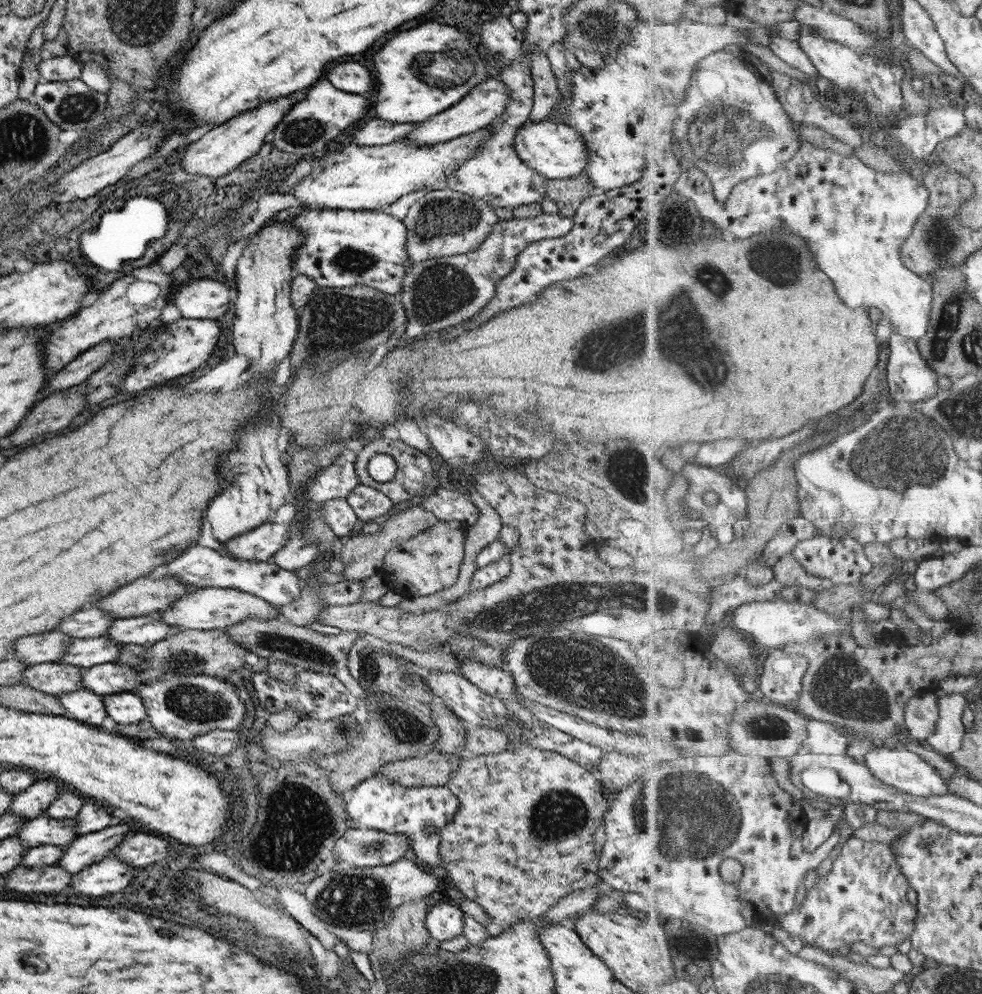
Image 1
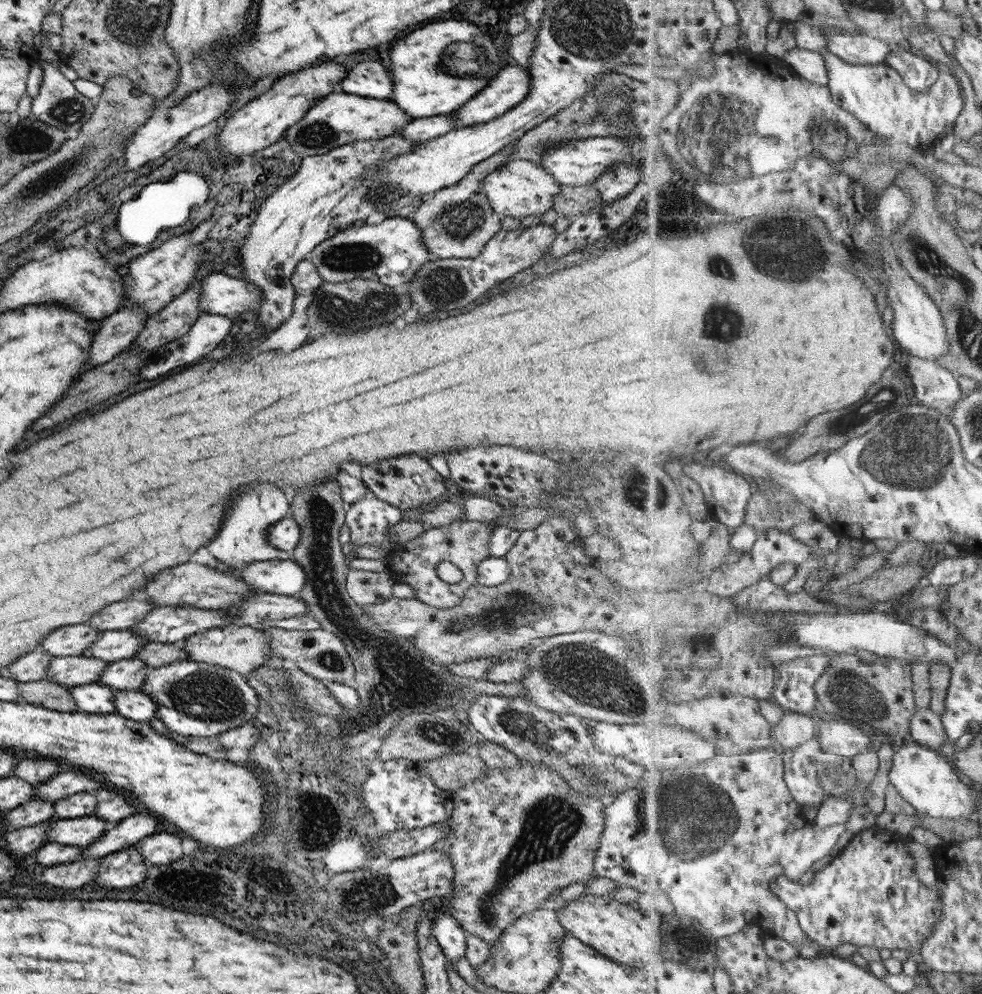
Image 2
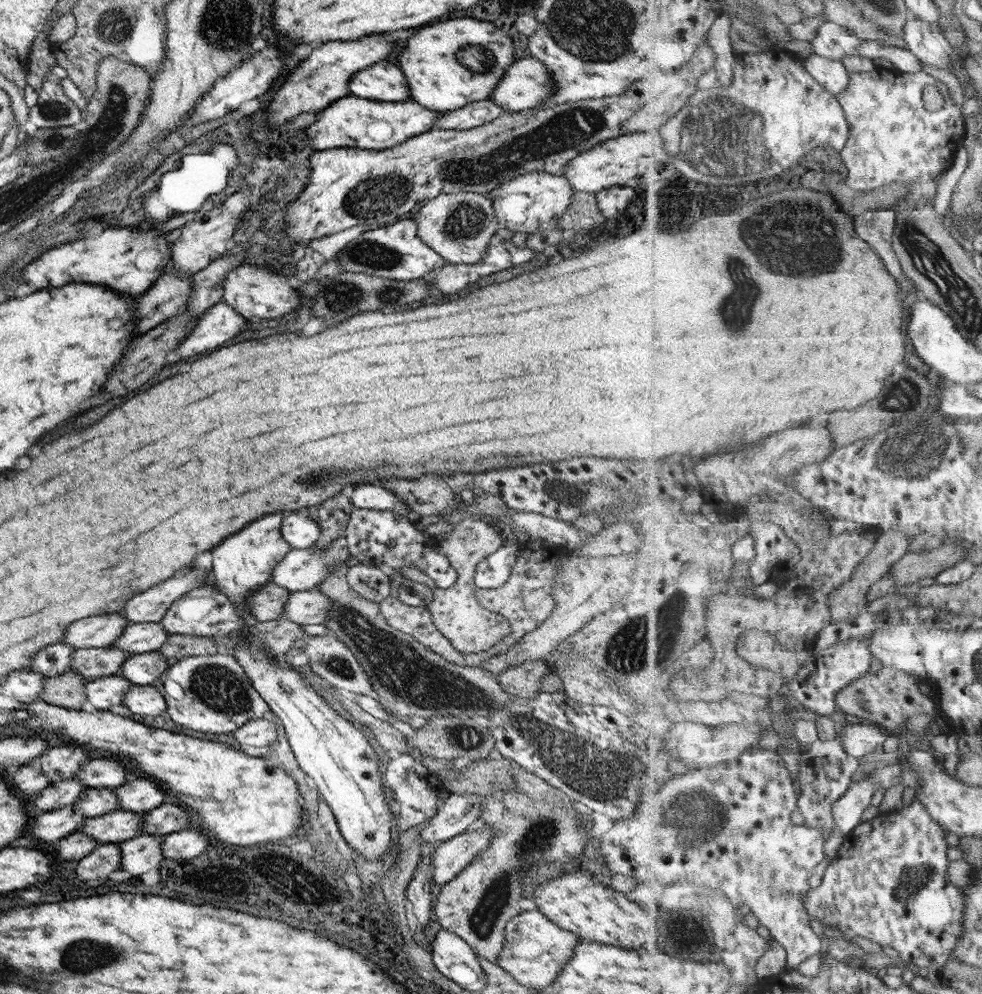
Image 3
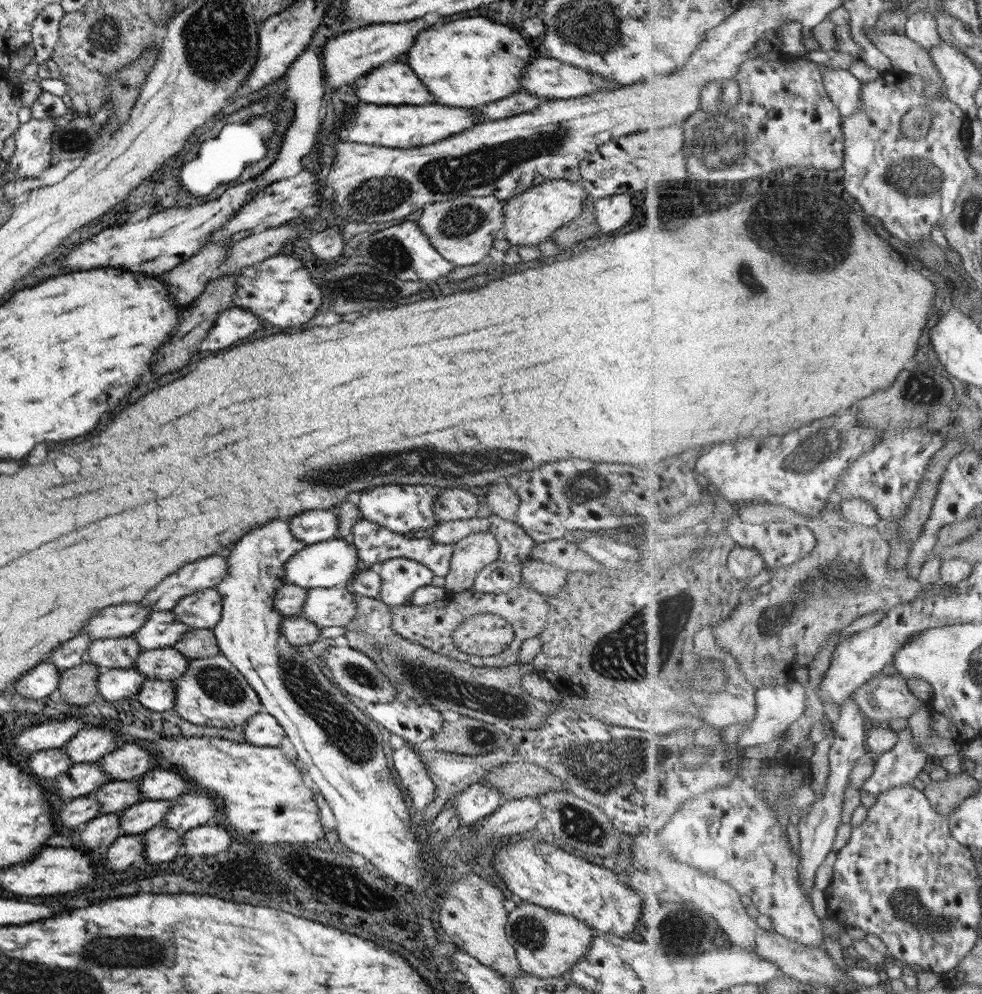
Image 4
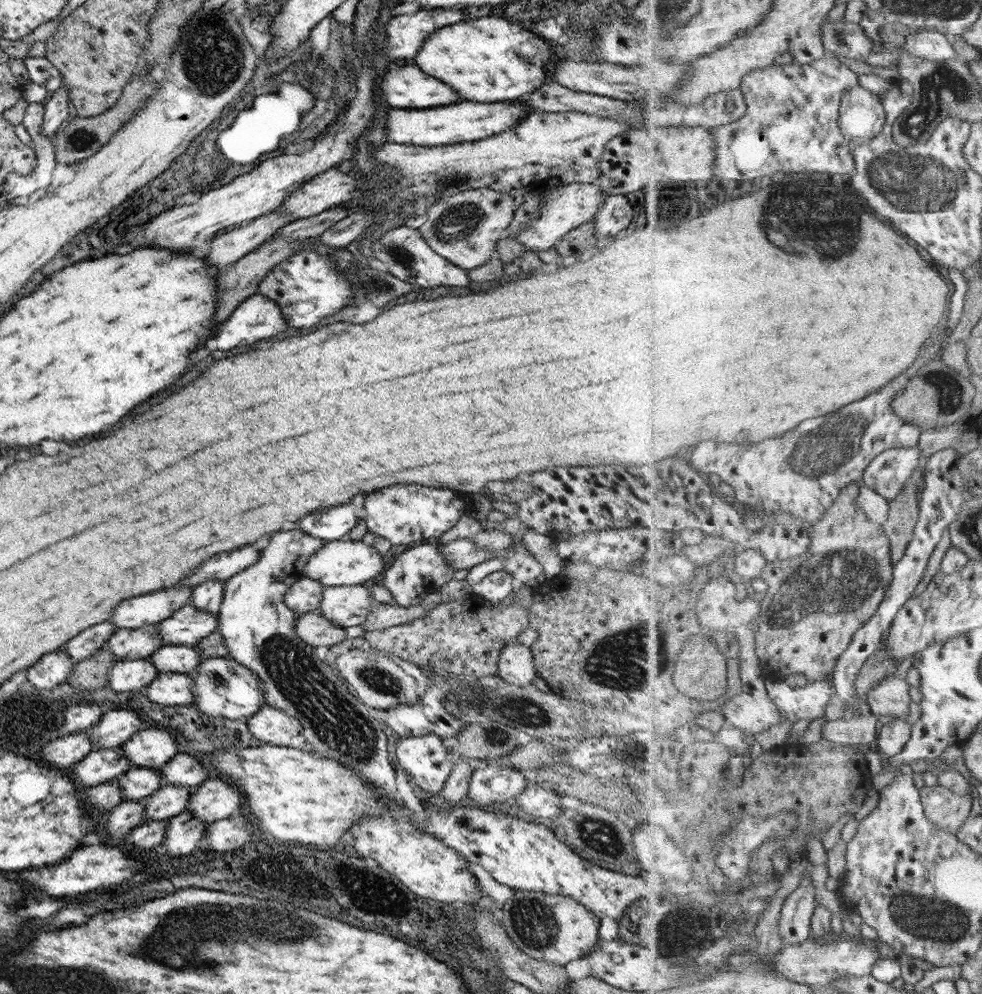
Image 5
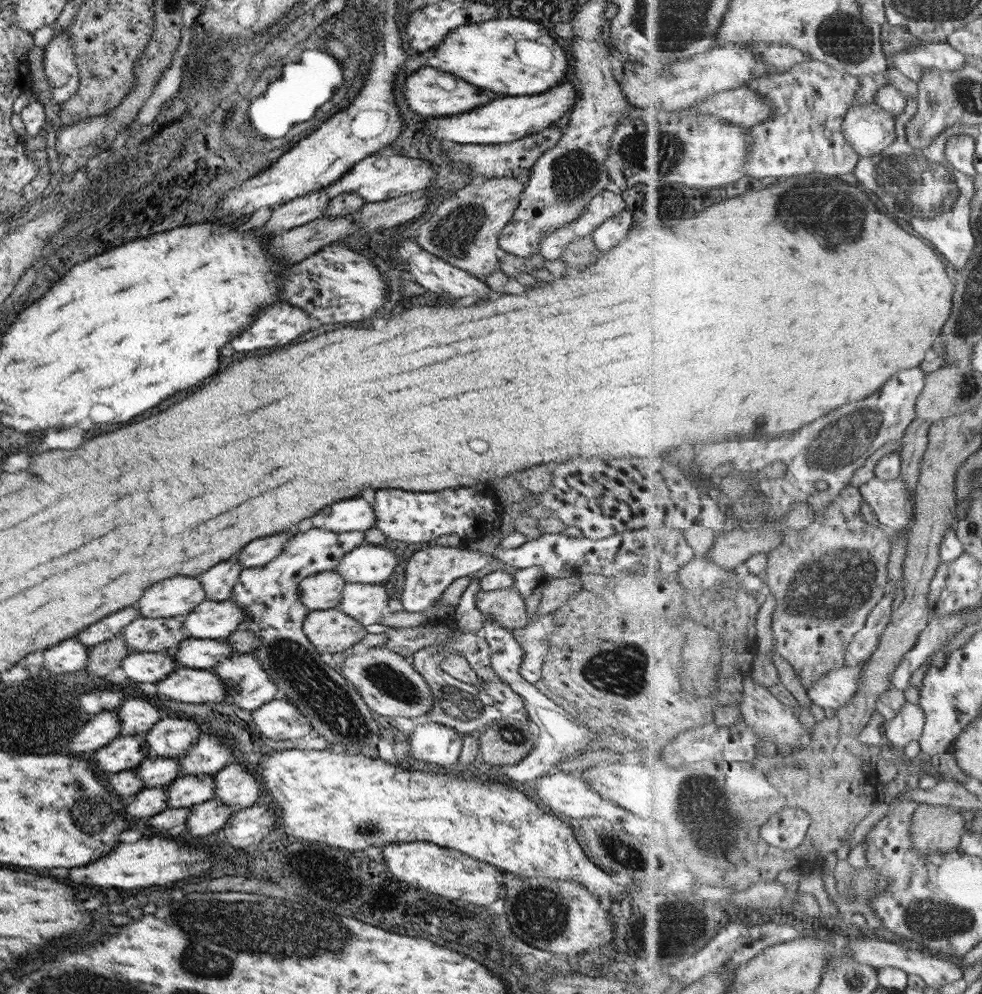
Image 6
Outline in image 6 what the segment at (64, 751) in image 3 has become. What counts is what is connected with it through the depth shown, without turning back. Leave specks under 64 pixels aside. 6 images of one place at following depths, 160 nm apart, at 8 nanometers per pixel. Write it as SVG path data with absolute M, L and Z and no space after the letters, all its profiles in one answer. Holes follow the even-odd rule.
M133 697L125 698L115 709L121 721L121 730L119 735L138 735L145 734L156 722L159 722L160 714L165 711L159 710L145 698Z

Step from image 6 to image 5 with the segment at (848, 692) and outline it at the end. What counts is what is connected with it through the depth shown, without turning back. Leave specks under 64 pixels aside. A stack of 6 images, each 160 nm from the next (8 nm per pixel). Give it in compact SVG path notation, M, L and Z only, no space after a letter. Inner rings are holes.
M828 677L807 683L804 687L789 686L783 680L772 678L766 682L766 687L769 696L784 714L782 722L791 720L793 723L823 717L832 694L836 692L834 681Z

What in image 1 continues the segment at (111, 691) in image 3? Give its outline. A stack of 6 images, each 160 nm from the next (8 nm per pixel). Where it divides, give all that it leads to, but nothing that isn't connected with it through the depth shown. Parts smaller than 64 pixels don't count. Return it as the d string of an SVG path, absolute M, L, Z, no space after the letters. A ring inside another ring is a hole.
M77 689L70 693L58 696L60 705L64 708L64 716L73 720L100 725L107 713L102 701L102 696L87 689Z

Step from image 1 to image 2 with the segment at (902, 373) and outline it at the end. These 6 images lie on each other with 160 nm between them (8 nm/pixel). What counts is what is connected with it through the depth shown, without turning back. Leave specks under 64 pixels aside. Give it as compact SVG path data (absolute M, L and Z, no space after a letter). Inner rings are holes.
M909 354L909 364L903 368L910 377L912 394L919 404L947 414L952 419L951 409L963 399L963 390L952 373L939 360L929 360Z

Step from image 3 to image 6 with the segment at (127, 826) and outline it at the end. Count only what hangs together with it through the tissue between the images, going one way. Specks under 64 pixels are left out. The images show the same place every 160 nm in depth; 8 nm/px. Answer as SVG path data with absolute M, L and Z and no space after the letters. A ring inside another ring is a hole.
M185 773L179 774L169 784L163 786L167 797L166 808L187 808L214 798L213 777L214 774L195 776Z

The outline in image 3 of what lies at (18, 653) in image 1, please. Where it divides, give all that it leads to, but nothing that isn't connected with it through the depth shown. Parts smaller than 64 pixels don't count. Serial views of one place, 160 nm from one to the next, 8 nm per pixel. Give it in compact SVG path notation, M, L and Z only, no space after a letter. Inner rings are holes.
M119 613L85 617L66 626L61 640L75 649L109 646L129 624Z

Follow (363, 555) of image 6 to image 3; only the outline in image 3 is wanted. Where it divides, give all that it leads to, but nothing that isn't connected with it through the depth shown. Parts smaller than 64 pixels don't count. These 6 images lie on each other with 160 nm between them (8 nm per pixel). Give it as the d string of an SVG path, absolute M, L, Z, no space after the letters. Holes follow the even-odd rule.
M344 532L323 550L292 549L273 567L270 580L288 592L315 589L332 566L350 562L348 552Z

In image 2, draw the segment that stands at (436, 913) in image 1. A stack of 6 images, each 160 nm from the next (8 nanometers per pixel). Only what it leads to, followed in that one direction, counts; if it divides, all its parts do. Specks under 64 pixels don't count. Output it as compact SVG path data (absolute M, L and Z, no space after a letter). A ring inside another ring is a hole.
M448 911L431 922L432 937L437 941L444 958L452 962L456 970L456 963L465 954L467 934Z

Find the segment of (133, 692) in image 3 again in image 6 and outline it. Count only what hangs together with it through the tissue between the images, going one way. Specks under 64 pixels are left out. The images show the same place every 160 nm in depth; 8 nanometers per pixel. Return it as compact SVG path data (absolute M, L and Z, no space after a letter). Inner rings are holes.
M175 668L156 682L156 691L165 698L174 698L180 704L207 704L226 700L224 684L208 669Z

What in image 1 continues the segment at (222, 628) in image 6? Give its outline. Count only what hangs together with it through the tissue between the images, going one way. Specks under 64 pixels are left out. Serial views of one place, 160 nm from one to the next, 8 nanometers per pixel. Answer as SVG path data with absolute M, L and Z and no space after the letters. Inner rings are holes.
M105 635L97 638L71 639L60 661L84 669L104 662L113 663L118 657L120 646L122 644Z

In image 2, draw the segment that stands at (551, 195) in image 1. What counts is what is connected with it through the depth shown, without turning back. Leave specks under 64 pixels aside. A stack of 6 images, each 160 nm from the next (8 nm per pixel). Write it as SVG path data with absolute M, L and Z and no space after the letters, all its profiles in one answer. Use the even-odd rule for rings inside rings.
M593 184L581 186L560 185L559 194L553 199L552 209L558 214L585 213L596 206L601 206L602 200Z

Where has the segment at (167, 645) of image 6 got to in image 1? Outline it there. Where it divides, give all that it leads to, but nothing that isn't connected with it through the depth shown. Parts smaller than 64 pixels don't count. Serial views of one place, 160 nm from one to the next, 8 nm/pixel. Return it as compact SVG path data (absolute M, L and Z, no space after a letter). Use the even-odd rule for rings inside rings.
M60 660L29 665L19 683L48 695L59 696L80 688L80 668L63 664Z

